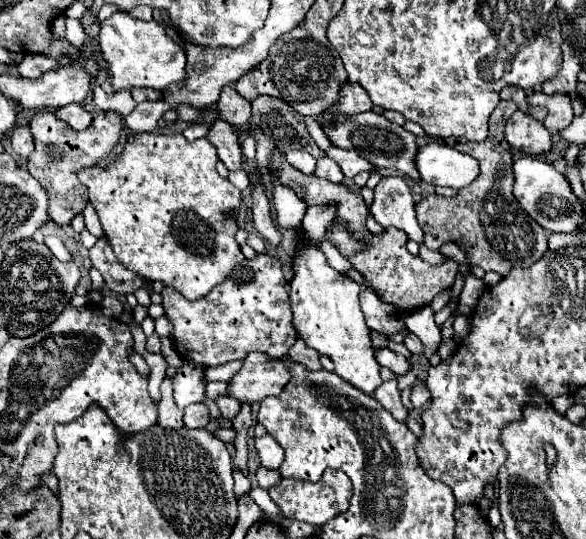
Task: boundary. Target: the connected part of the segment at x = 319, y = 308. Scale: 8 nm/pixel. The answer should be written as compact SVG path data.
M248 128L246 132L256 140L256 164L260 170L266 170L272 178L272 206L274 206L274 218L282 230L292 232L292 248L294 248L294 278L290 282L290 308L292 308L292 322L298 332L298 336L306 342L306 346L314 348L320 354L332 356L334 372L342 376L346 382L356 386L358 390L372 394L382 378L378 374L380 364L374 358L372 340L370 340L370 328L364 322L364 314L360 307L360 287L350 276L334 270L324 252L318 244L312 244L302 236L300 220L304 218L304 212L308 210L308 204L292 192L286 184L280 184L276 170L272 168L272 156L278 154L278 146L274 140L264 134L262 128Z

